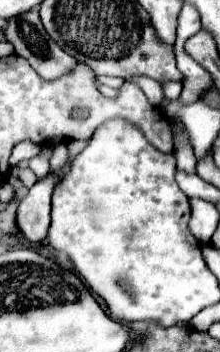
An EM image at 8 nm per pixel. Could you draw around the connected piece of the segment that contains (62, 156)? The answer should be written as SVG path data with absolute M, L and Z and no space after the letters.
M60 143L60 145L56 145L56 147L54 147L54 153L52 153L52 157L50 157L52 171L60 169L66 161L68 161L68 149L66 149L66 145L64 145L64 143Z

